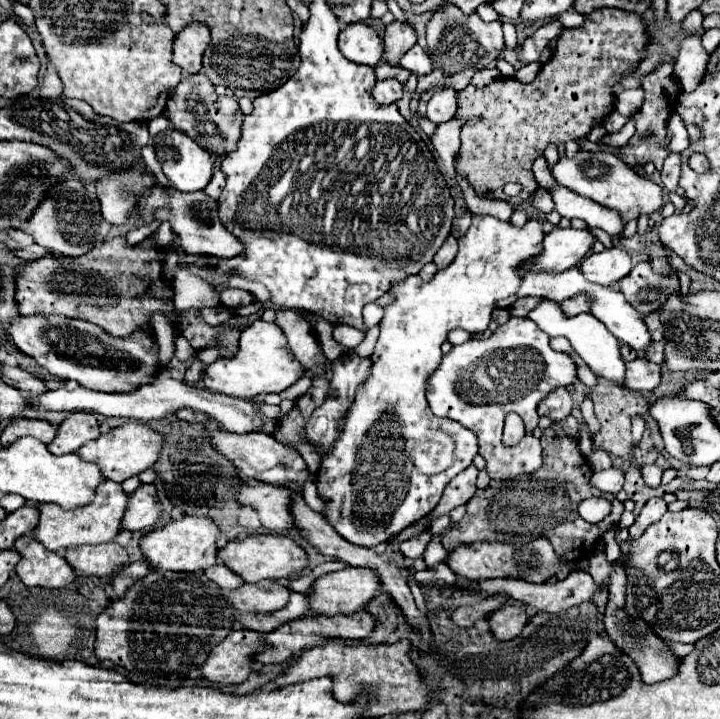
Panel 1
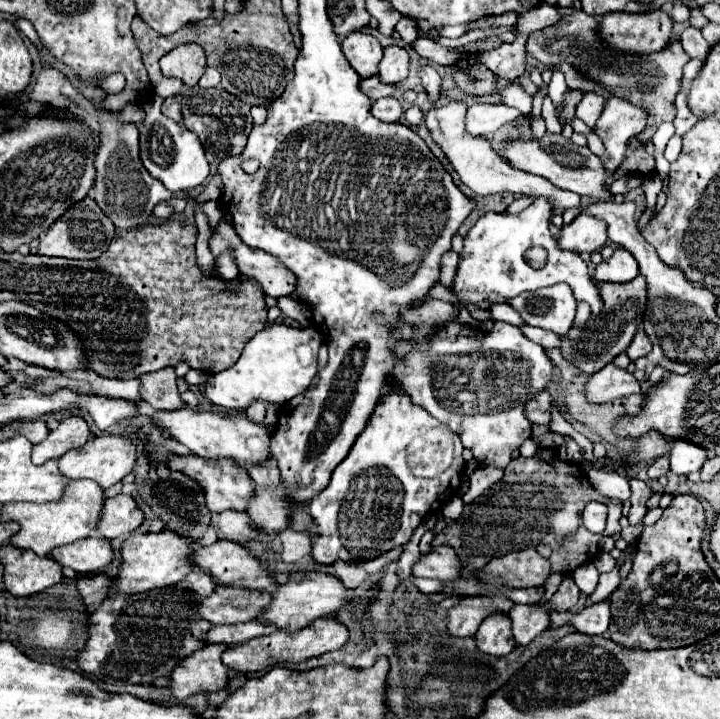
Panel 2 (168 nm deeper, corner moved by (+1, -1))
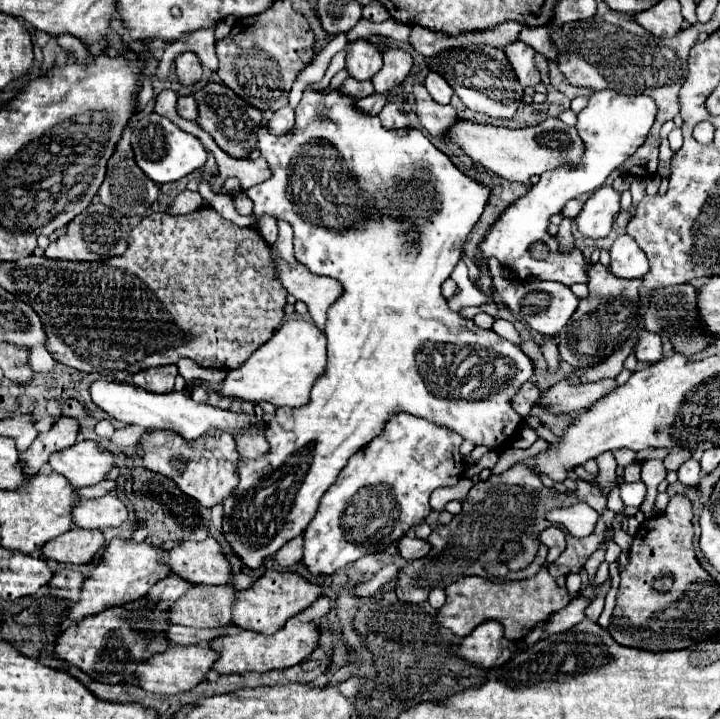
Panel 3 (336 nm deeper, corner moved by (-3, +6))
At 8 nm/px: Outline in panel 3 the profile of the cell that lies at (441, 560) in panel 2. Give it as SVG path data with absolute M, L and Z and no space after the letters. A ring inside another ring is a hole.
M404 535L402 539L398 539L396 547L398 547L398 553L400 553L406 561L422 559L422 557L426 557L428 551L430 551L428 541L418 539L418 537L408 537L408 535Z

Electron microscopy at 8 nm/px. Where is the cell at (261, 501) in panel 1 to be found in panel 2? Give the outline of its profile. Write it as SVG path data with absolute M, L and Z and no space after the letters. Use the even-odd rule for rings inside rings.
M174 456L170 460L170 468L188 474L204 488L206 506L212 512L224 512L224 510L246 512L248 510L248 504L250 504L252 494L254 494L254 482L246 474L244 466L238 466L232 460L224 462L224 460L206 460L206 458L198 458L198 456Z

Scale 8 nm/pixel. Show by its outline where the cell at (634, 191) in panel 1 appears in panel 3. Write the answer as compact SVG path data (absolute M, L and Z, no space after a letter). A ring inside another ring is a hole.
M550 117L542 121L536 127L526 129L506 129L506 127L492 127L492 125L478 125L472 121L460 119L460 123L454 123L448 129L448 137L452 143L456 143L474 163L484 165L492 173L508 179L518 181L532 188L530 177L542 175L546 171L552 171L566 163L580 161L584 153L584 143L578 137L574 127L568 127L566 123L560 123L560 119Z

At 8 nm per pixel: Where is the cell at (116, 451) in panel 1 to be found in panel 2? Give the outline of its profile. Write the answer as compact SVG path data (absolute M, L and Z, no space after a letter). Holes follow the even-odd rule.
M108 434L108 436L94 436L92 440L88 440L82 448L70 450L60 458L60 470L64 476L68 476L70 480L80 480L80 478L88 478L98 482L102 488L110 488L116 482L122 482L124 476L128 476L134 466L138 462L138 450L136 444L126 438L126 436L116 436L116 434Z

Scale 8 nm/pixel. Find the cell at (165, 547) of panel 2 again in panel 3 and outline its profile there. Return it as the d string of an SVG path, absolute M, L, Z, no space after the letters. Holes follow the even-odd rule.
M112 539L108 547L104 549L100 561L96 563L96 569L84 579L80 601L76 601L68 609L68 617L72 623L80 623L88 615L96 615L104 609L118 607L124 603L130 603L134 599L140 599L148 593L148 589L170 575L170 569L160 563L162 551L156 545L150 543L134 543L132 539Z

